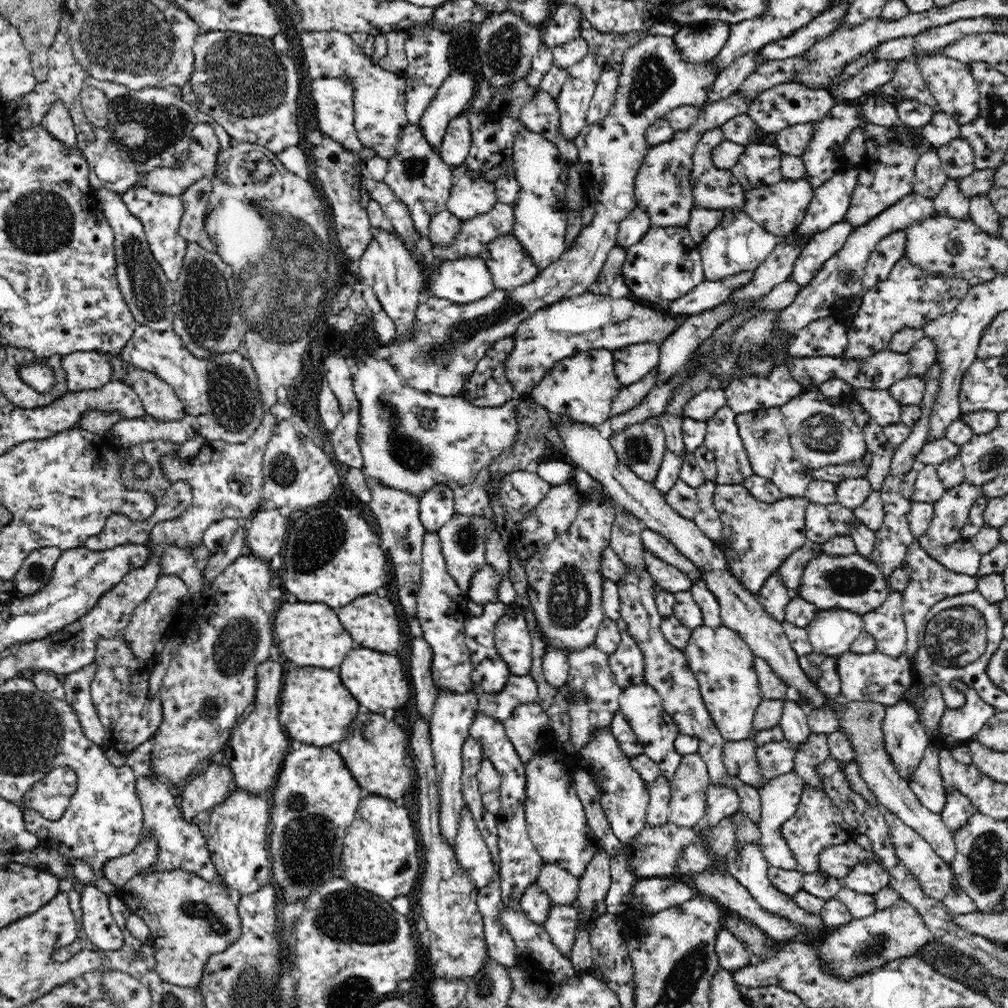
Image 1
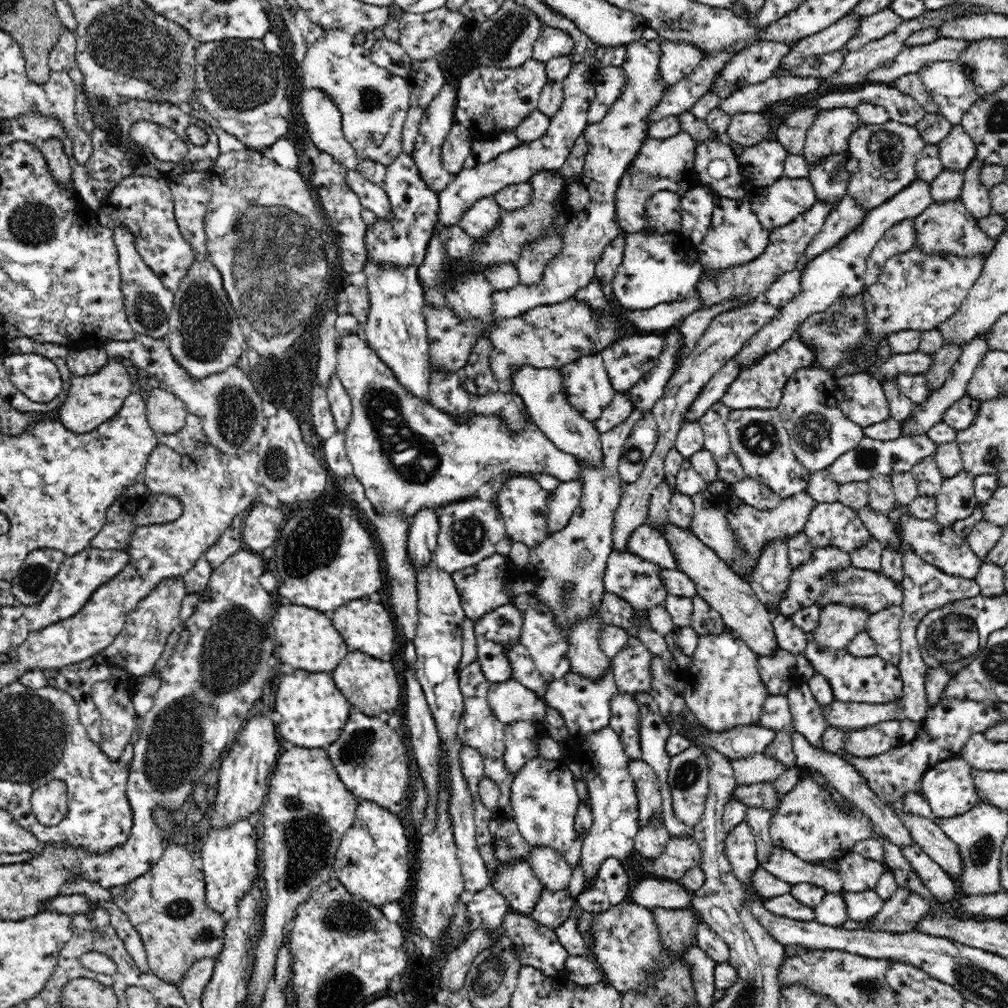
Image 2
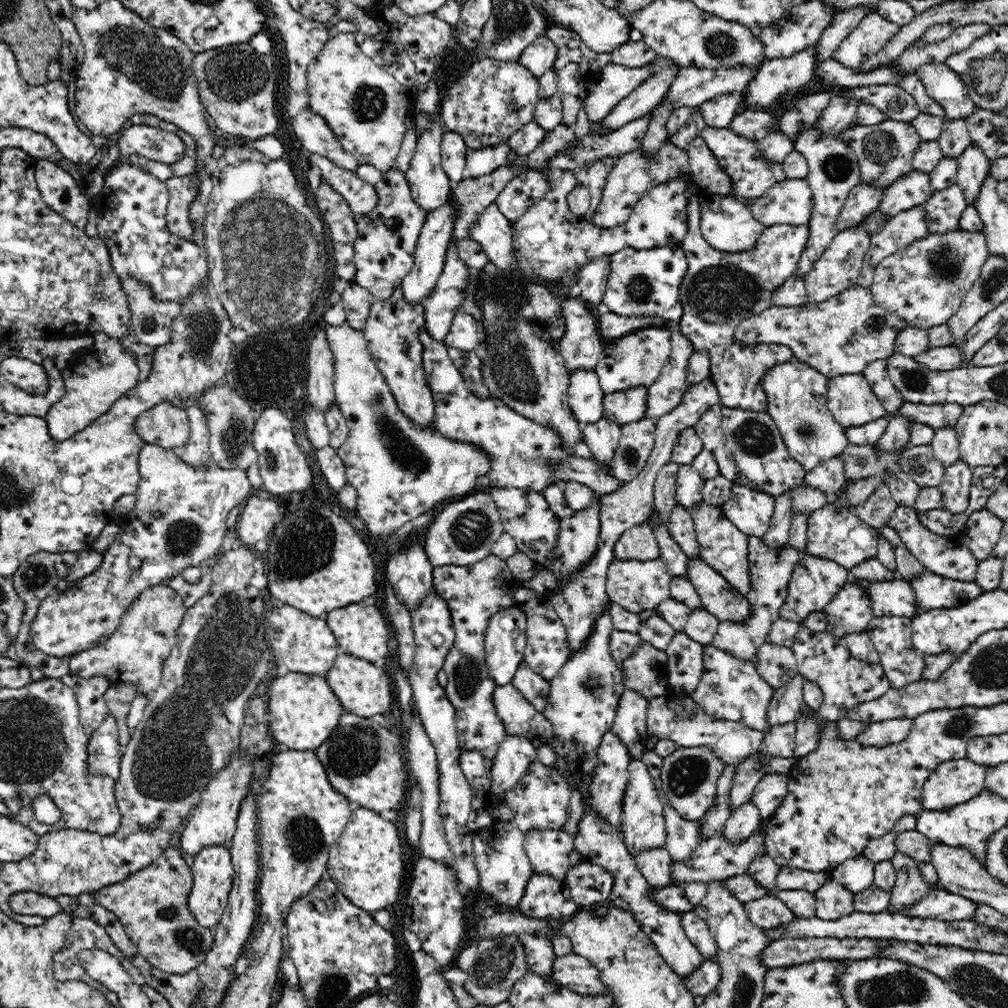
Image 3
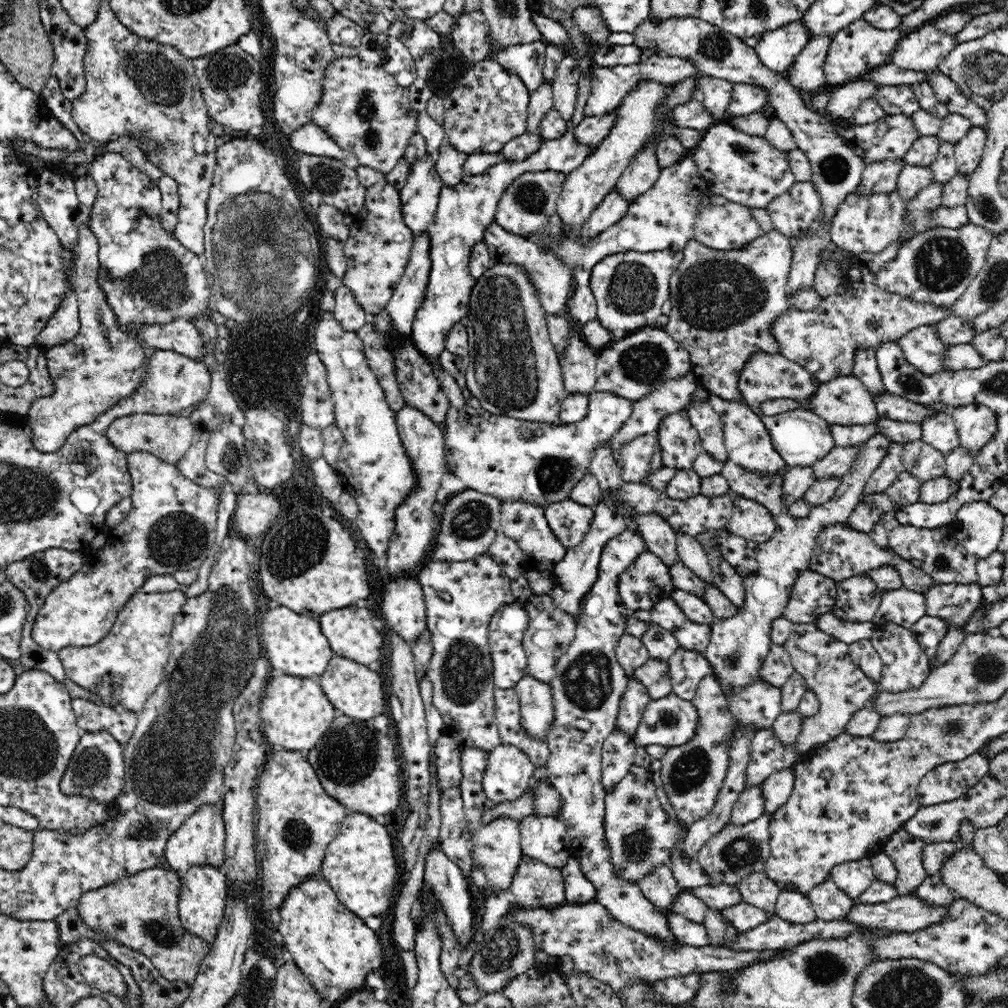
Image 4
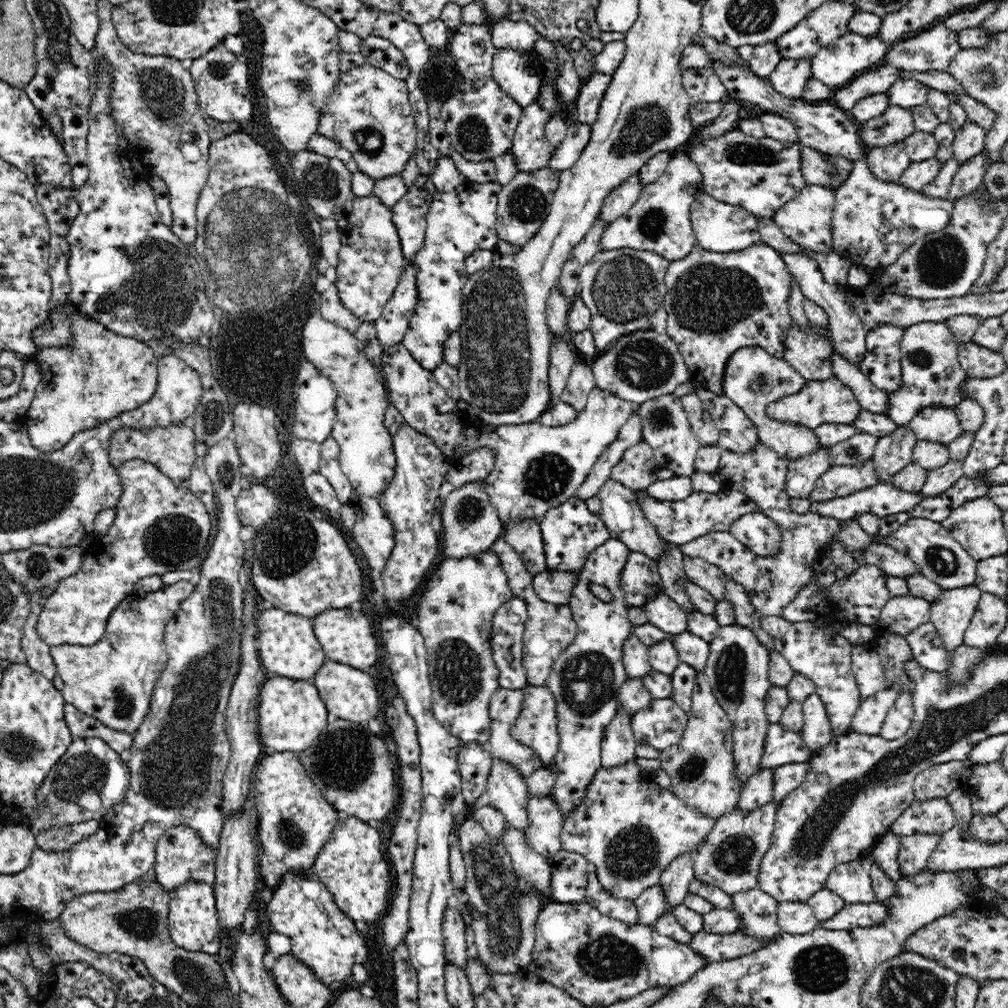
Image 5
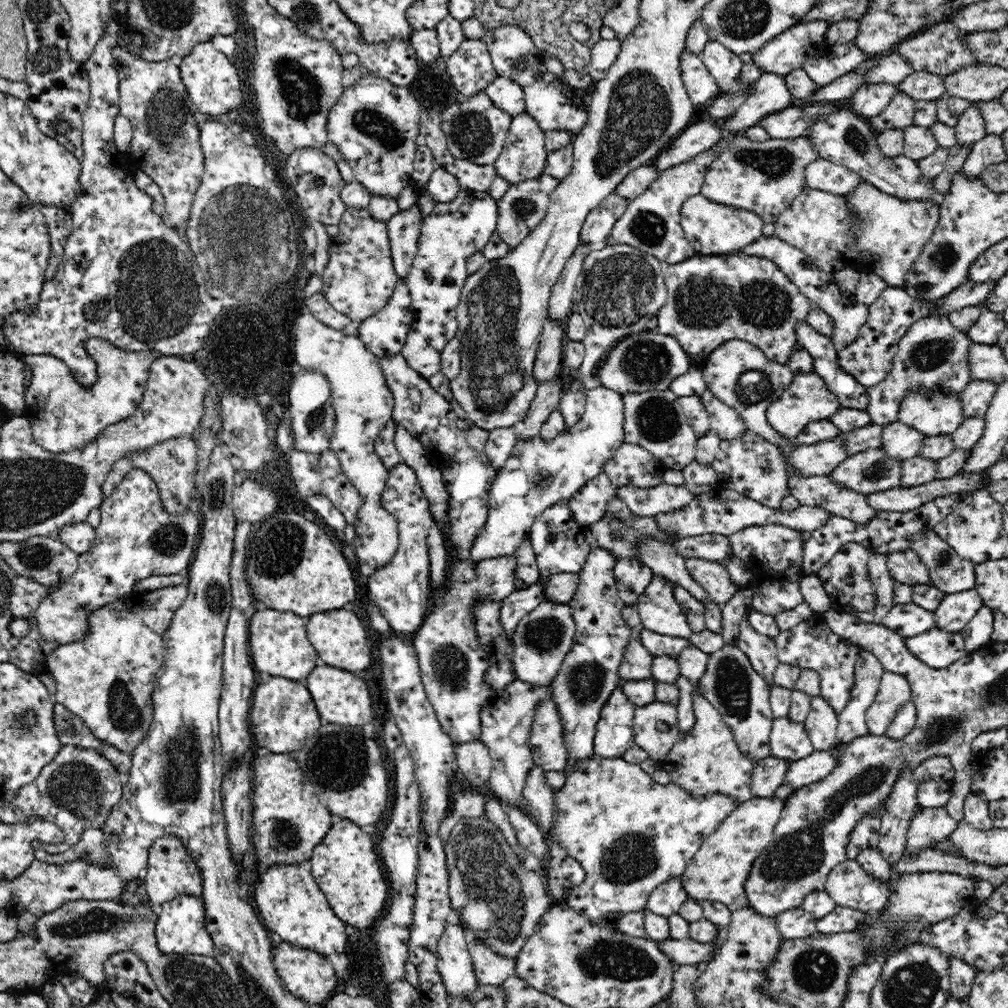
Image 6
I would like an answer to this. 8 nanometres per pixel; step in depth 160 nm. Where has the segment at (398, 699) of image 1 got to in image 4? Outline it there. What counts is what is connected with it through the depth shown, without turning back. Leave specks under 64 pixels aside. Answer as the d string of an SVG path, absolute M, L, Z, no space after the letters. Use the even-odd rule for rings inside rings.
M338 656L330 659L326 670L317 678L324 694L340 714L360 721L371 721L375 716L384 714L386 708L386 692L378 671L370 670L354 660Z

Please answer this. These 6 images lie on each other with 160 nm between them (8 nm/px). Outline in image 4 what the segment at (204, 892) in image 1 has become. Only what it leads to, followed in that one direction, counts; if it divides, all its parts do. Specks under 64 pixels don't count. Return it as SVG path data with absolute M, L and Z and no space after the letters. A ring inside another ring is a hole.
M159 865L85 892L76 910L86 927L100 930L108 939L144 954L166 980L181 980L191 988L211 946L182 928L178 916L181 886L182 874Z

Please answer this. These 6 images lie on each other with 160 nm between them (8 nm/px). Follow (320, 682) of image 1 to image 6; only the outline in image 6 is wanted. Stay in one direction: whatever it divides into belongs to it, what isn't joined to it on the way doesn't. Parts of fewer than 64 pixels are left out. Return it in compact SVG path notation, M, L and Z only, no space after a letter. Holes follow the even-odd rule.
M274 676L264 679L264 684L258 684L252 698L250 722L256 744L274 754L300 750L323 724L306 684Z

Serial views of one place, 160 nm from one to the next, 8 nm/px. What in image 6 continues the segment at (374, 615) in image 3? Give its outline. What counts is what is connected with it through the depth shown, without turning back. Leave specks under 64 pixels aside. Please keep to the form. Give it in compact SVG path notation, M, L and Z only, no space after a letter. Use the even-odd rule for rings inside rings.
M338 609L332 612L318 612L310 615L307 619L308 640L316 648L319 658L323 664L342 668L348 672L356 670L366 670L372 662L372 652L368 646L368 636L366 628L362 624L362 618L358 618L354 611Z

